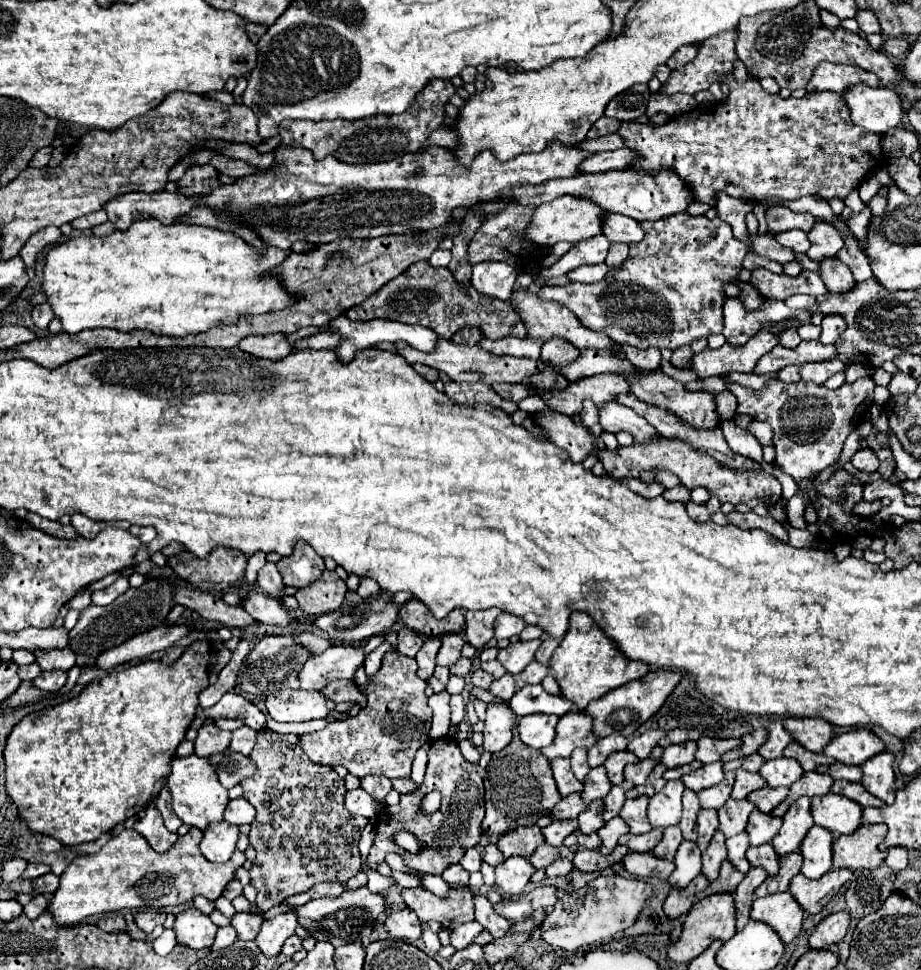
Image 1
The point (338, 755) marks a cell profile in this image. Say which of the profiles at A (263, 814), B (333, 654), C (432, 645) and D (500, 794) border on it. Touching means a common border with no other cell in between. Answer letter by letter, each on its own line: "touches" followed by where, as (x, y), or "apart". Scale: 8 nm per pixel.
A: touches (308, 757)
B: touches (355, 671)
C: touches (417, 669)
D: apart

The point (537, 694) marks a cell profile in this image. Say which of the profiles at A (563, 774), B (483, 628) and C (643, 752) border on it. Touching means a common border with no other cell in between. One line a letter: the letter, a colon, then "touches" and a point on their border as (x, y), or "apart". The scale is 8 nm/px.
A: apart
B: apart
C: apart

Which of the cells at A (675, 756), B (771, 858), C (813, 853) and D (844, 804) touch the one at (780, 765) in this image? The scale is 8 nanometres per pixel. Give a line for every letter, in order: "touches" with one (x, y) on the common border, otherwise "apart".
A: apart
B: apart
C: apart
D: apart

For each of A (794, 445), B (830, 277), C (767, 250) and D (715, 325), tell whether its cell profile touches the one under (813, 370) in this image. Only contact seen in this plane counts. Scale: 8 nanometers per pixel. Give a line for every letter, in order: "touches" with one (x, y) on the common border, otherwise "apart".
A: touches (812, 381)
B: apart
C: apart
D: apart

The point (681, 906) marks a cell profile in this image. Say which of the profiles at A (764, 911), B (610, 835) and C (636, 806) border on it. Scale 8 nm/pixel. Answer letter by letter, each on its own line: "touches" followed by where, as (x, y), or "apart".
A: apart
B: apart
C: apart

